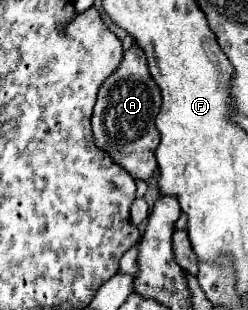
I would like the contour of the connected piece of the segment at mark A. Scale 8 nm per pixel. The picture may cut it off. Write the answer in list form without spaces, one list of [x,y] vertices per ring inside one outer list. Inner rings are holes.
[[[138,44],[124,52],[124,58],[116,72],[100,86],[98,100],[92,114],[94,142],[100,150],[106,150],[124,170],[136,180],[148,180],[156,170],[154,150],[160,142],[160,132],[154,126],[162,96],[160,88],[152,80],[146,64],[146,54]]]

